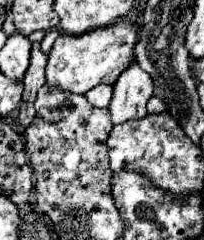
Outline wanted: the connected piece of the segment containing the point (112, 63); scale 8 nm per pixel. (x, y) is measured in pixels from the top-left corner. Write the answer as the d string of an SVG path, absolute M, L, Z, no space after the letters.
M122 18L106 28L96 28L94 32L86 32L86 36L62 34L54 42L54 48L48 56L46 82L58 84L58 88L74 94L86 94L98 84L114 86L118 76L134 60L136 42L138 42L138 26L128 18Z

